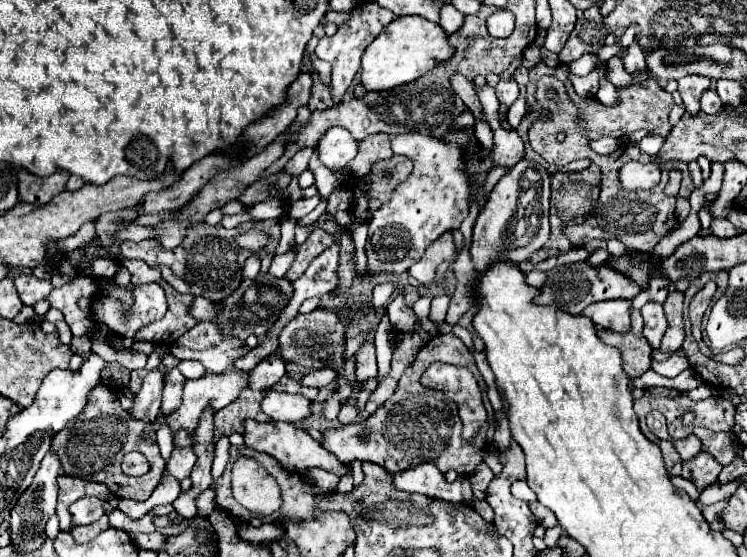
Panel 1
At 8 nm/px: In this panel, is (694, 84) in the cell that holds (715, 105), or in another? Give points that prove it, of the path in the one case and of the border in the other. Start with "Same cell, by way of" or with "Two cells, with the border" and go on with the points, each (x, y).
Two cells, with the border (701, 112), (700, 99), (709, 88), (713, 87)

